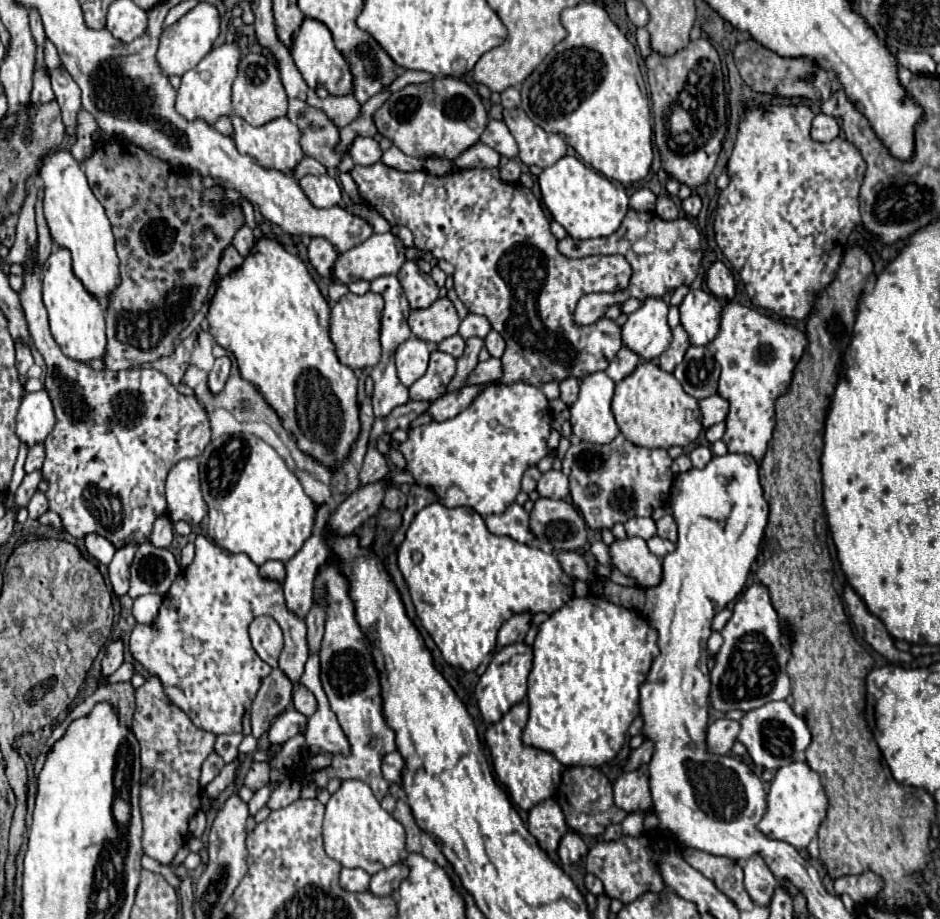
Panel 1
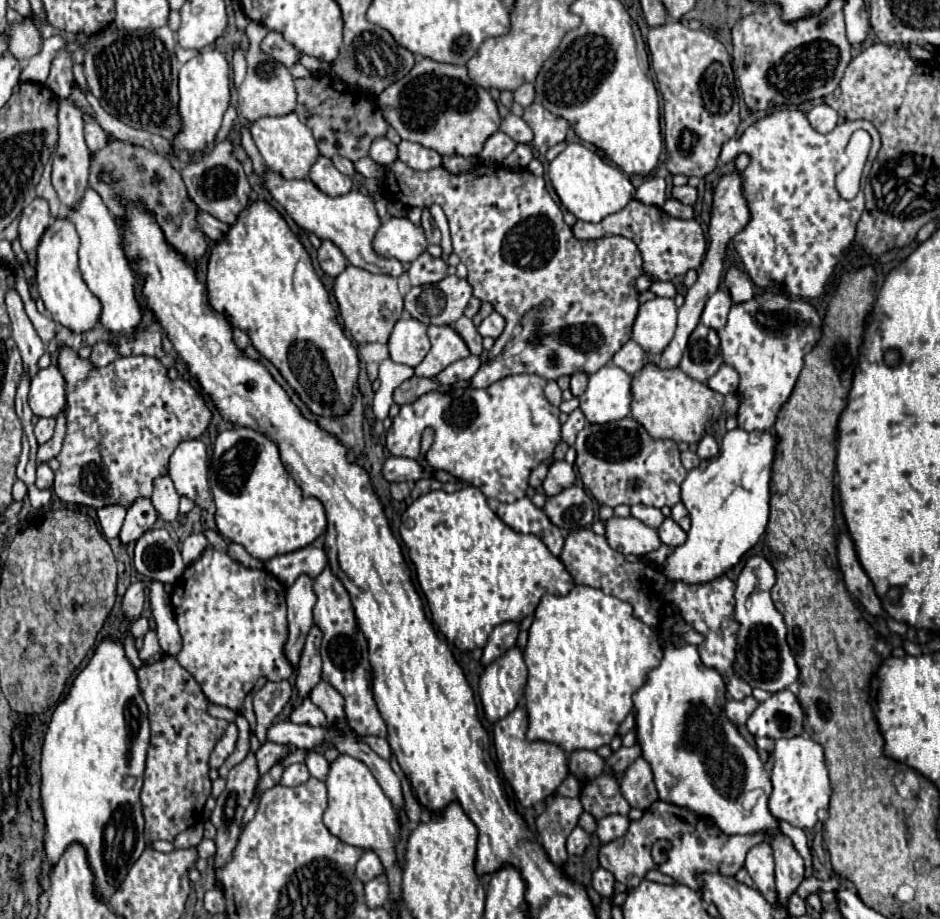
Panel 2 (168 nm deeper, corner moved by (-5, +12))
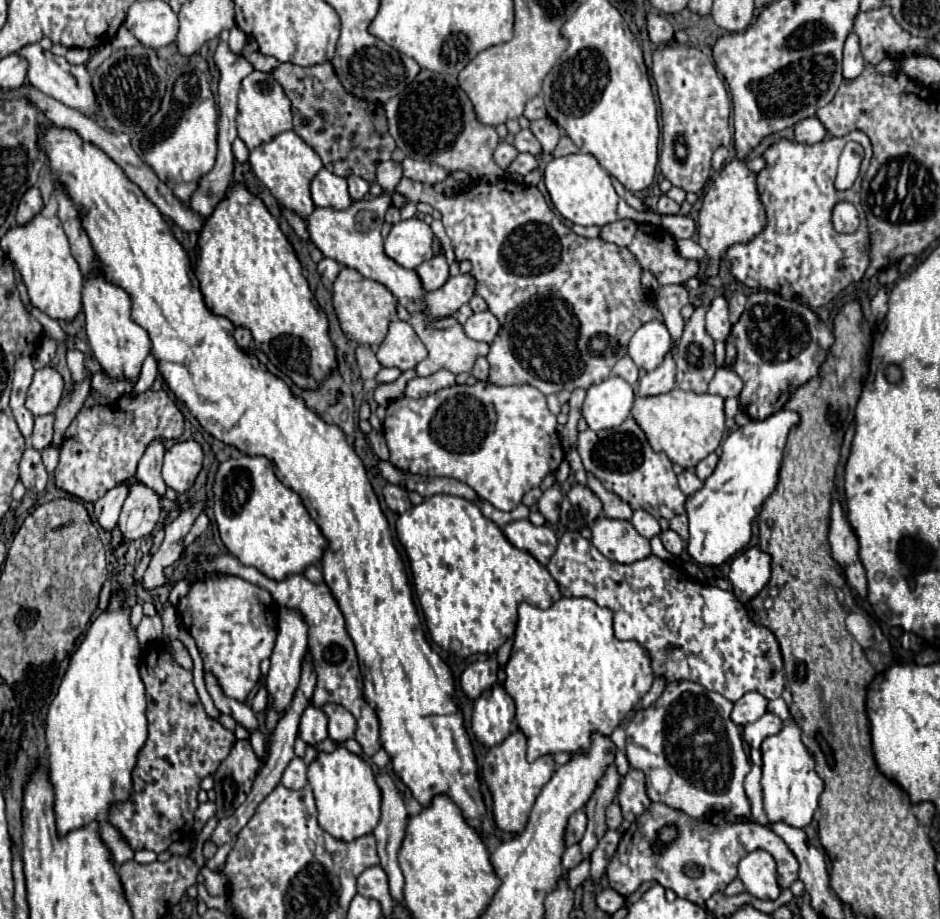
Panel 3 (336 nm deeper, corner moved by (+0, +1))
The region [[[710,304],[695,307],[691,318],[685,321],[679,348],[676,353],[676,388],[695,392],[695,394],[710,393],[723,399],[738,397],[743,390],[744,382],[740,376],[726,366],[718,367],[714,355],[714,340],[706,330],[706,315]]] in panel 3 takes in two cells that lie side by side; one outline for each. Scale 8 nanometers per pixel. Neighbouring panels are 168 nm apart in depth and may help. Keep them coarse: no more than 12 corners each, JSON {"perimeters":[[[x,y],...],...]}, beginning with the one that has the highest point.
{"perimeters":[[[710,304],[685,321],[676,388],[708,393],[718,366],[706,330]],[[726,366],[718,367],[708,393],[738,397],[744,382]]]}

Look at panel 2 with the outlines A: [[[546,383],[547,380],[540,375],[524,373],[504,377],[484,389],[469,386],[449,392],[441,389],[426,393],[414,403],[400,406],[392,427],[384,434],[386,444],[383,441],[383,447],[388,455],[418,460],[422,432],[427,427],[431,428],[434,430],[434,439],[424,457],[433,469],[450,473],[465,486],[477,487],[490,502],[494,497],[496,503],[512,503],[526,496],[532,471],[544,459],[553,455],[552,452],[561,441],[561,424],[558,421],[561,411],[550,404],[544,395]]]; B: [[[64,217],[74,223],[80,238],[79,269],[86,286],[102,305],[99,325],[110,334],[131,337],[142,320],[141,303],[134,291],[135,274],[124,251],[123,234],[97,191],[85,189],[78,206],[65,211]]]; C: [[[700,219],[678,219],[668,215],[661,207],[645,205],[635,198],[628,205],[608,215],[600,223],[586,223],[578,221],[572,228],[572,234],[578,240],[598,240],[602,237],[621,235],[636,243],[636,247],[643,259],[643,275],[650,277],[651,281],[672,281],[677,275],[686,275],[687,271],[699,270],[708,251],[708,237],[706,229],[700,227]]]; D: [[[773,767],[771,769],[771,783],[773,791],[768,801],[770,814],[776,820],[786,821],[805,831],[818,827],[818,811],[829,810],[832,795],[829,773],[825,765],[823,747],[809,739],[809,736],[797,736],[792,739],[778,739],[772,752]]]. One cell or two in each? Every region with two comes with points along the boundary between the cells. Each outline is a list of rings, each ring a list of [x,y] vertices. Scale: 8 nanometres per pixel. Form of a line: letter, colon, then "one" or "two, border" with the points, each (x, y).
A: one
B: one
C: one
D: one

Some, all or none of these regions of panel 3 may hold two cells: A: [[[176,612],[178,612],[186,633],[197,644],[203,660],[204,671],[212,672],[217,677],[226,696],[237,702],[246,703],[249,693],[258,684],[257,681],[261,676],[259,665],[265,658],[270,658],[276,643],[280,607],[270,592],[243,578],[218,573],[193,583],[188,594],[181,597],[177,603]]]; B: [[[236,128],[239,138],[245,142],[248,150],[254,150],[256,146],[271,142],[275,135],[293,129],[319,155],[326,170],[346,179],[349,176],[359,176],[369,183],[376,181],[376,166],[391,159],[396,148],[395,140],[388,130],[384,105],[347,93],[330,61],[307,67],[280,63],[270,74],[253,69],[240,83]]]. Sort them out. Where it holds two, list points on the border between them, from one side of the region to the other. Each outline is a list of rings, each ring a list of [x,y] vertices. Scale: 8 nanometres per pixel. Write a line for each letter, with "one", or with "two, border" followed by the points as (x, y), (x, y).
A: one
B: two, border (270, 73), (280, 85), (289, 101), (292, 128)

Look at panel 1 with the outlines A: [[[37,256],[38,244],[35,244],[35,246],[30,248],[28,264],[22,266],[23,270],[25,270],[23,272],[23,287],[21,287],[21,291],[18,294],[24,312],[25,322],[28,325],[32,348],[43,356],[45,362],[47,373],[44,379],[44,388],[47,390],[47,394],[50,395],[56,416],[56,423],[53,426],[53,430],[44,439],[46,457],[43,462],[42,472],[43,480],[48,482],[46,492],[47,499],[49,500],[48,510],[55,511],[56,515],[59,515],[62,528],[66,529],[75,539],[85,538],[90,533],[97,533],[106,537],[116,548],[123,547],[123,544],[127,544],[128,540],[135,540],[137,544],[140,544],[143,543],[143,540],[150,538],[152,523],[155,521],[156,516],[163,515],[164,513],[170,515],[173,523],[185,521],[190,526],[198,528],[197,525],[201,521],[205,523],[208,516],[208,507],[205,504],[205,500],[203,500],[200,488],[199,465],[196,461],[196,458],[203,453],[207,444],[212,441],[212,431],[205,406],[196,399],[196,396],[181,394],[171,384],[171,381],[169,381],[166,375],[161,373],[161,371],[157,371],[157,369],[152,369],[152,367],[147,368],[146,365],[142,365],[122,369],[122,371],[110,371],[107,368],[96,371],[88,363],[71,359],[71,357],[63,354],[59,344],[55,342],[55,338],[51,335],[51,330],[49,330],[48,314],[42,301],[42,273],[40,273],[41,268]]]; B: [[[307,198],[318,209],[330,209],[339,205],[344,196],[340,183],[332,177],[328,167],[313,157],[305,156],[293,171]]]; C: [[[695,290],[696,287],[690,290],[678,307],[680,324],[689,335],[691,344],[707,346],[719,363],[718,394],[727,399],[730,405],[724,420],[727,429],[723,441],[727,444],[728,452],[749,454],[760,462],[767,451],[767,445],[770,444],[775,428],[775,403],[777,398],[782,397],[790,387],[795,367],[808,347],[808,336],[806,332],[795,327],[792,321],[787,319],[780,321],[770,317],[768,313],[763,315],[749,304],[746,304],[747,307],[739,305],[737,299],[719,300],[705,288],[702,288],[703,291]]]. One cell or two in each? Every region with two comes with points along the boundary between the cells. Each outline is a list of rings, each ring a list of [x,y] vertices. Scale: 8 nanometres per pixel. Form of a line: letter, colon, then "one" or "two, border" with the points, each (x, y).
A: two, border (195, 458), (181, 458), (166, 474), (164, 485), (167, 502), (166, 512)
B: two, border (329, 173), (317, 175), (309, 173), (298, 180)
C: two, border (724, 301), (718, 332), (705, 345)

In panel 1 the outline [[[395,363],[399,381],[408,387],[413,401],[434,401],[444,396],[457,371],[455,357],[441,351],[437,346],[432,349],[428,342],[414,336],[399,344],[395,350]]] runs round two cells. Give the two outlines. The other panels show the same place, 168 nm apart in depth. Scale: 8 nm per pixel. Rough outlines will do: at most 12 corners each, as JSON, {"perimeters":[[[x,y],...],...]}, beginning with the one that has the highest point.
{"perimeters":[[[411,336],[395,350],[399,381],[411,387],[427,371],[431,345]],[[437,346],[427,371],[408,387],[413,401],[444,396],[456,360]]]}

